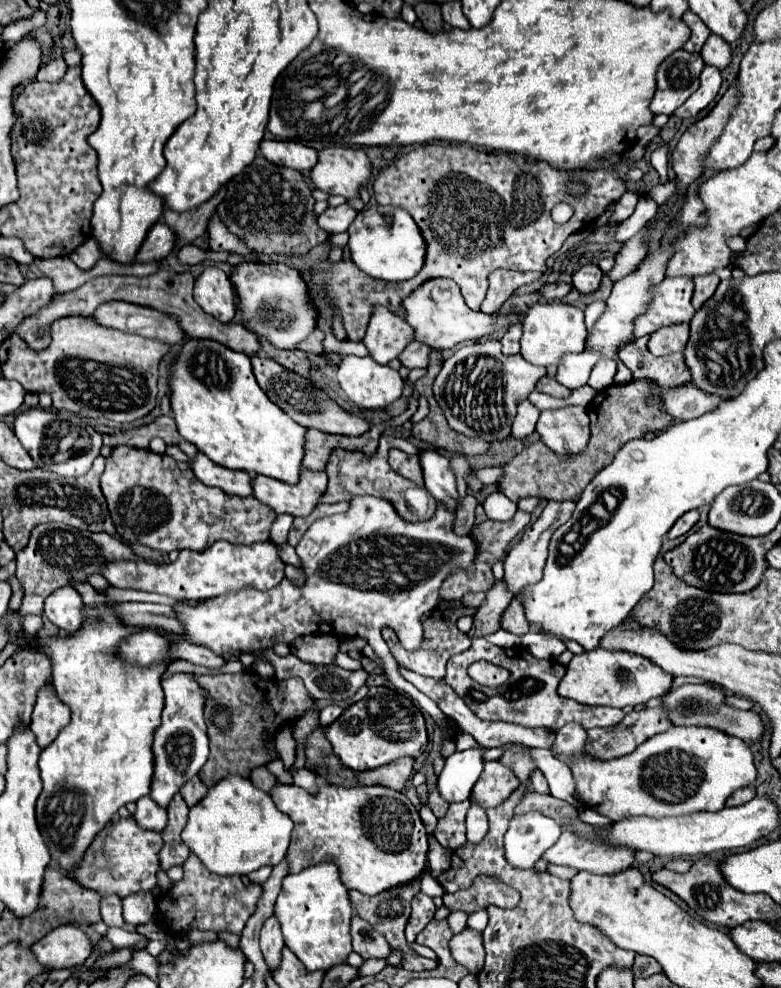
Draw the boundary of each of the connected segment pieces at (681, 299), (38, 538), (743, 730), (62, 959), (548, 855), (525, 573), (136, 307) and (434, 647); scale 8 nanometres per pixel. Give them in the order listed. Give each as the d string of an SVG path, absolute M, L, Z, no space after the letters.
M688 276L666 278L656 284L656 288L652 288L652 304L648 304L648 312L636 318L631 341L658 330L660 326L690 322L696 312L690 304L692 292L694 282Z
M40 524L32 530L28 546L16 554L18 570L16 578L24 586L24 598L20 604L20 614L42 614L44 612L44 600L48 594L52 594L60 586L70 586L72 582L86 582L88 576L100 574L100 568L108 562L120 562L120 560L136 560L146 562L144 558L136 556L132 548L118 540L116 536L108 532L88 532L70 528L66 524Z
M684 684L678 690L670 692L664 698L664 708L668 710L668 718L672 720L674 726L712 726L728 732L730 736L736 736L740 740L750 740L756 742L764 734L764 724L758 714L746 710L734 710L724 704L724 692L720 688L710 688L706 684Z
M64 924L32 944L30 950L42 966L48 970L60 970L84 964L94 950L94 944L82 930L72 924Z
M564 832L558 842L548 848L548 852L544 852L542 860L546 860L548 864L588 870L592 874L616 874L630 866L636 866L634 850L592 844L570 832Z
M550 500L550 502L546 504L546 508L542 510L540 518L524 530L520 542L516 542L516 544L510 548L508 556L504 558L504 572L506 572L506 574L504 574L504 584L506 584L506 588L508 588L514 596L518 596L528 584L534 584L536 580L540 580L542 570L544 570L544 564L546 564L546 556L548 556L548 542L550 542L552 534L554 534L562 524L566 524L566 522L570 520L574 506L576 506L574 502L556 502L556 500Z
M122 300L100 304L94 312L94 318L102 326L156 338L170 346L186 338L186 332L180 328L180 324L176 324L176 316L168 316L166 312L156 312L156 308L144 308L140 304L128 304Z
M440 610L440 616L436 612L428 612L424 616L424 646L420 646L414 652L408 652L406 648L402 648L402 644L396 638L392 628L384 628L382 636L384 636L390 652L394 654L394 658L398 660L400 666L404 666L404 668L408 668L408 670L412 670L416 674L442 680L446 676L446 662L448 662L448 658L470 648L470 638L456 628L456 620L458 620L458 614L454 614L454 612L442 612Z

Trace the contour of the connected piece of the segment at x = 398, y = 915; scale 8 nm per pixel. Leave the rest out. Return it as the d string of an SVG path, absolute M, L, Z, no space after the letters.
M416 880L416 882L412 882L412 884L402 884L400 888L390 888L390 890L386 890L386 892L380 892L380 894L376 894L376 896L364 896L362 892L358 892L358 890L350 890L350 900L352 900L352 904L354 904L354 908L356 908L356 914L360 916L360 918L364 918L366 922L370 922L370 926L376 930L376 932L380 932L380 934L384 934L384 938L388 940L388 944L392 946L392 948L400 948L400 950L404 950L406 952L406 956L404 956L404 960L402 960L402 968L406 968L406 970L416 970L416 972L420 972L420 970L432 970L436 964L426 964L426 958L418 958L420 960L420 964L412 964L412 950L408 950L408 942L406 942L406 938L404 938L404 926L406 926L406 920L408 920L408 916L410 916L410 902L412 902L412 898L416 896L420 892L420 880Z

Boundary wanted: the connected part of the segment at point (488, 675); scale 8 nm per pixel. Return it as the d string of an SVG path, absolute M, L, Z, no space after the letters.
M486 660L482 662L474 662L470 668L468 668L468 674L472 680L476 680L478 684L482 686L490 686L490 688L496 688L496 686L502 686L510 672L506 668L500 668L500 666L494 666L494 664L488 664Z

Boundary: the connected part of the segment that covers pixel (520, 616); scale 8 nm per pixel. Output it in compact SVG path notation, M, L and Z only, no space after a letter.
M514 598L510 602L510 606L504 610L504 614L500 618L500 624L502 624L504 630L514 632L518 636L524 636L530 630L528 620L524 620L524 604L520 604L518 598Z

